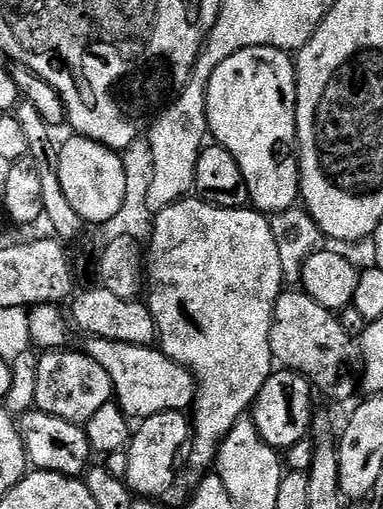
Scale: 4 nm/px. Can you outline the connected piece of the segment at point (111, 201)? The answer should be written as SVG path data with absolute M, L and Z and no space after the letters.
M70 135L70 140L60 145L57 161L59 162L59 182L67 202L71 202L75 214L86 225L100 226L115 218L124 205L126 179L124 162L116 151L86 136Z

